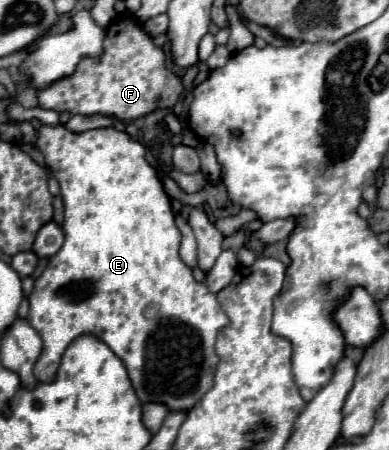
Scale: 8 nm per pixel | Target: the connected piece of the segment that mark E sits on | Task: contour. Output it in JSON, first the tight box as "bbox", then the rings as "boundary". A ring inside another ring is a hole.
{"bbox":[28,126,228,412],"boundary":[[[42,126],[40,134],[38,134],[38,142],[36,148],[44,154],[46,164],[50,168],[50,172],[56,176],[56,180],[62,184],[62,202],[64,202],[64,244],[62,248],[48,260],[44,272],[36,278],[34,282],[34,290],[30,300],[30,312],[28,312],[28,322],[32,324],[32,328],[36,328],[36,332],[40,334],[42,342],[44,342],[44,350],[38,358],[38,362],[34,364],[34,376],[38,382],[52,382],[62,354],[68,348],[68,344],[82,336],[82,334],[92,334],[96,338],[100,338],[104,344],[108,344],[108,348],[124,362],[128,376],[132,380],[132,386],[136,390],[136,396],[142,404],[146,402],[158,402],[164,404],[170,412],[190,412],[194,408],[194,404],[212,388],[214,384],[214,372],[216,372],[216,364],[218,364],[218,356],[214,352],[214,344],[216,344],[216,336],[222,328],[228,326],[228,316],[224,314],[224,310],[220,308],[216,294],[210,294],[206,284],[196,282],[192,276],[192,270],[180,260],[178,256],[178,246],[180,246],[180,230],[174,224],[174,214],[170,208],[170,198],[164,192],[164,186],[160,182],[160,178],[156,176],[156,170],[146,162],[144,158],[144,146],[140,142],[134,142],[126,132],[118,132],[114,128],[100,128],[100,130],[88,130],[82,134],[74,134],[70,130],[66,130],[66,126]]]}

